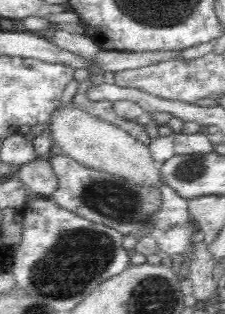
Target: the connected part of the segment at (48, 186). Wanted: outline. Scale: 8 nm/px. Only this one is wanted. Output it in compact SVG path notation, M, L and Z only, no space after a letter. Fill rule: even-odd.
M36 159L19 166L16 174L30 196L51 198L58 186L58 177L54 174L51 162Z

